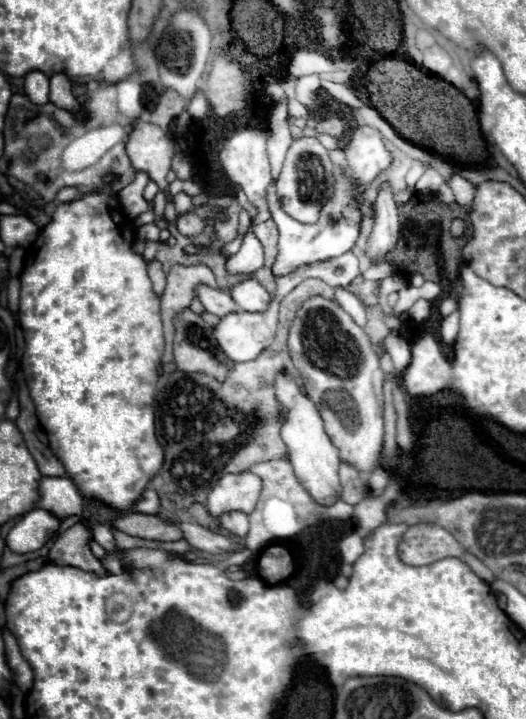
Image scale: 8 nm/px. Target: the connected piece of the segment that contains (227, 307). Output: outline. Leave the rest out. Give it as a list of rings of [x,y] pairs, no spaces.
[[[200,286],[198,288],[198,300],[204,304],[204,308],[210,314],[216,314],[218,318],[228,316],[230,312],[236,312],[236,304],[234,304],[232,296],[228,292],[222,292],[222,290]]]

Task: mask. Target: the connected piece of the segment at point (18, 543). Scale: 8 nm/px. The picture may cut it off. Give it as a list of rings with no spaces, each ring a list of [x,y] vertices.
[[[34,508],[12,526],[6,536],[6,546],[18,554],[40,550],[56,534],[58,526],[60,518],[42,508]]]

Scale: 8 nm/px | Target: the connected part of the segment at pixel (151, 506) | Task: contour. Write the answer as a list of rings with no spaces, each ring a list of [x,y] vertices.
[[[148,488],[142,498],[136,502],[136,506],[132,508],[132,512],[144,512],[144,514],[156,514],[160,508],[160,496],[158,492],[154,492],[154,488]]]

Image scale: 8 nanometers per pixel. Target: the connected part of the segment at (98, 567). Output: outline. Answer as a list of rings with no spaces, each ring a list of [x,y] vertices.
[[[76,524],[70,530],[66,530],[50,548],[48,560],[60,566],[76,566],[88,572],[96,572],[100,576],[106,574],[106,570],[102,568],[102,564],[98,562],[98,558],[94,558],[94,554],[88,548],[88,542],[92,540],[92,532],[88,526],[84,524]]]

